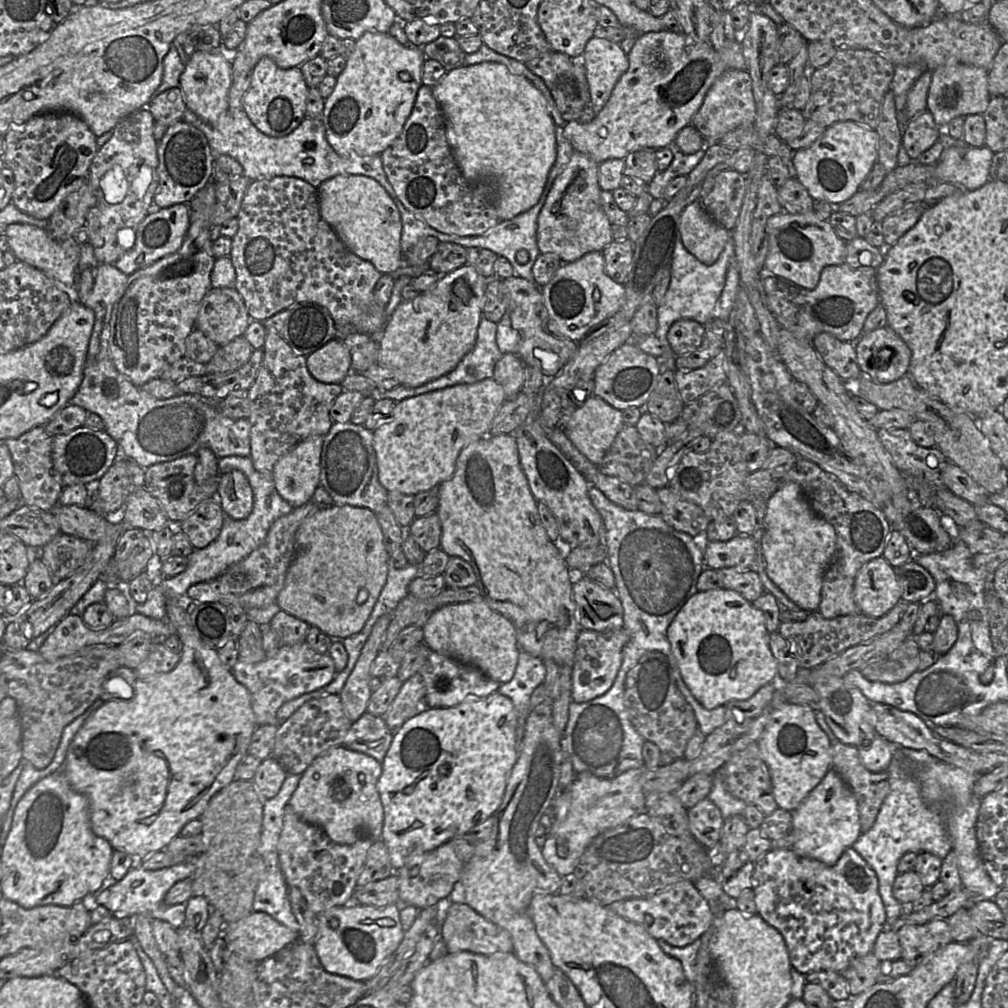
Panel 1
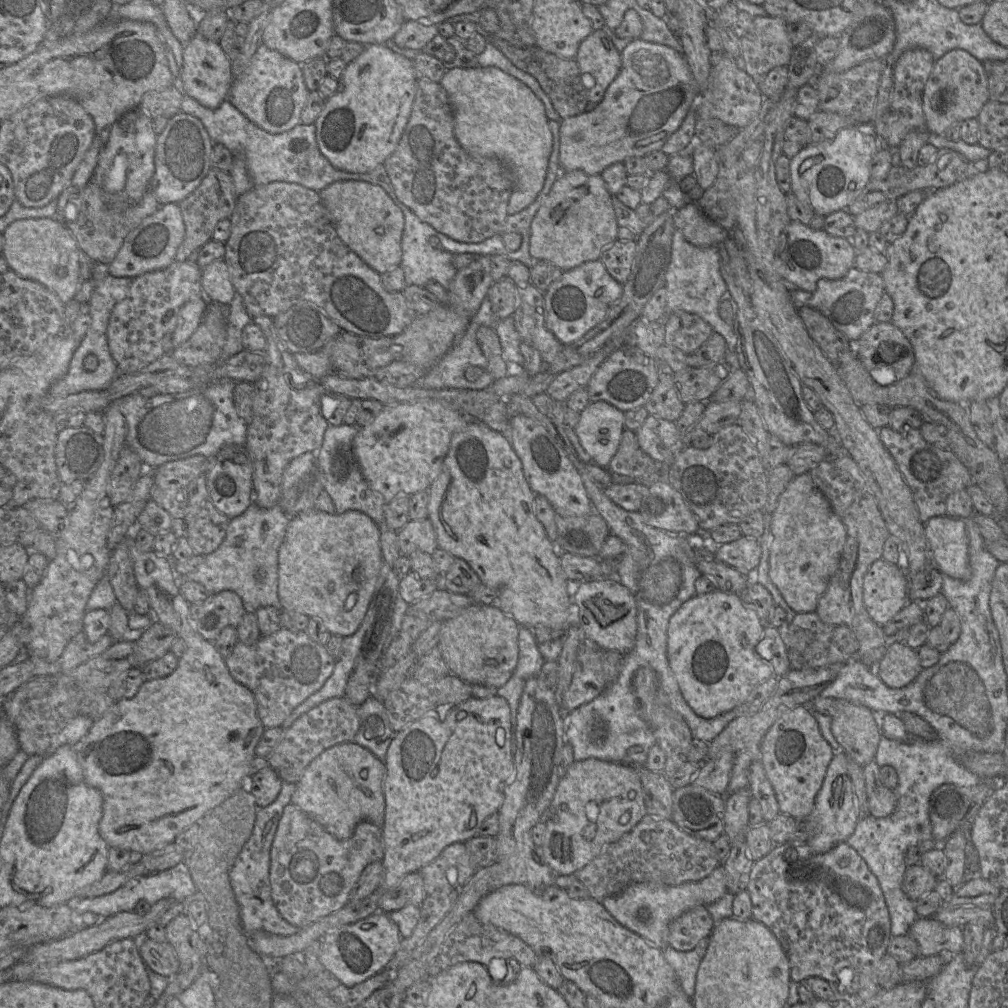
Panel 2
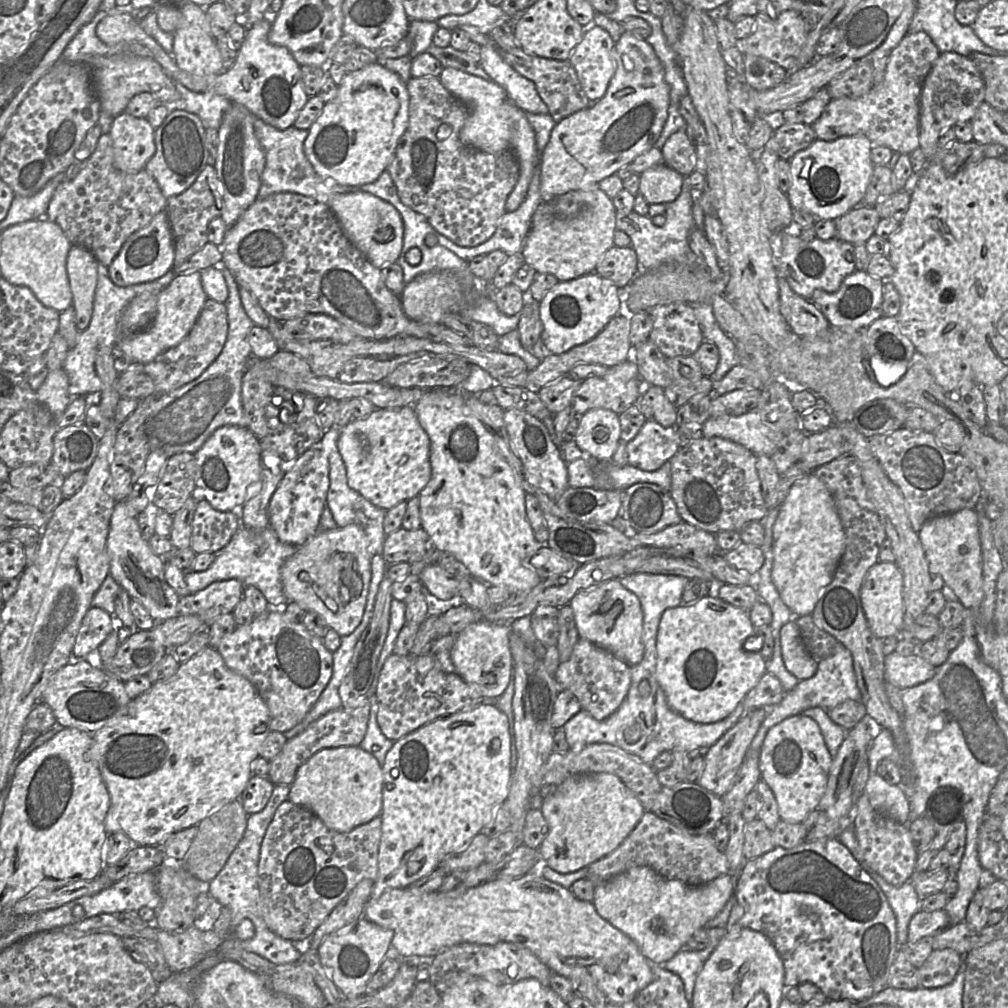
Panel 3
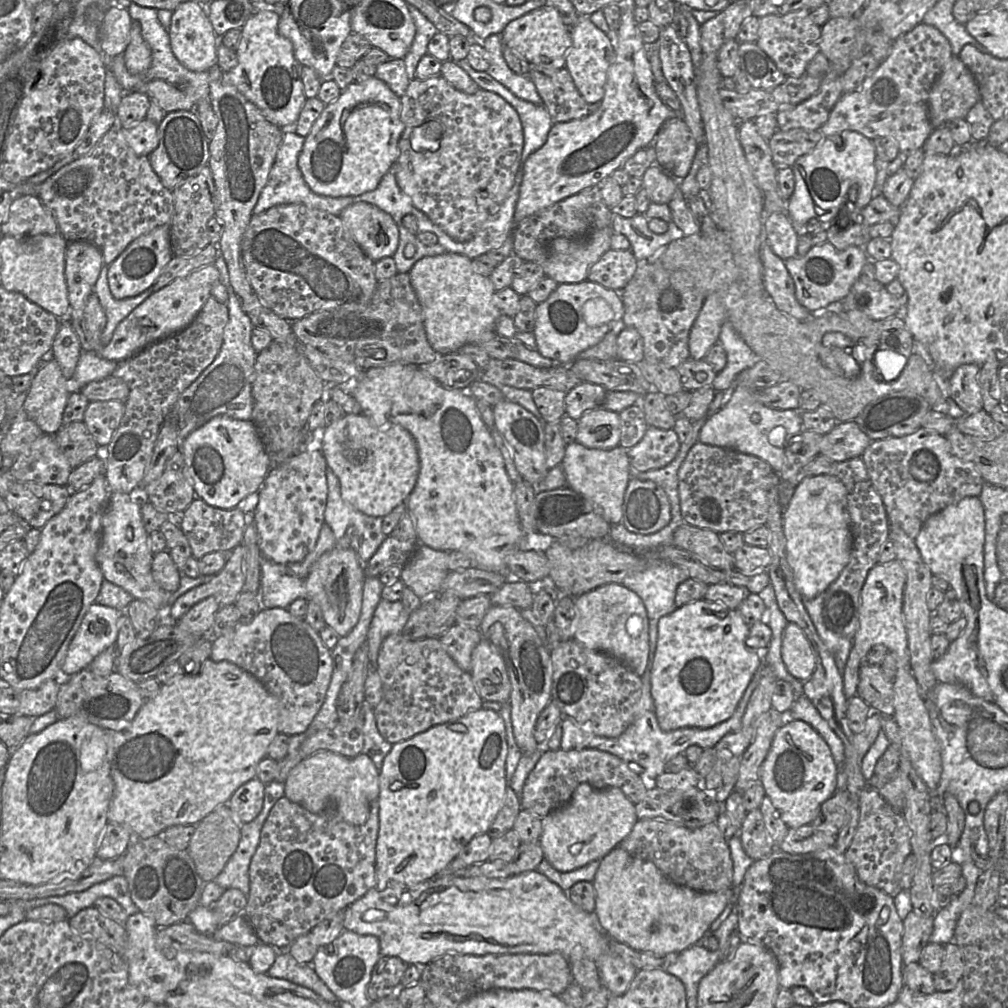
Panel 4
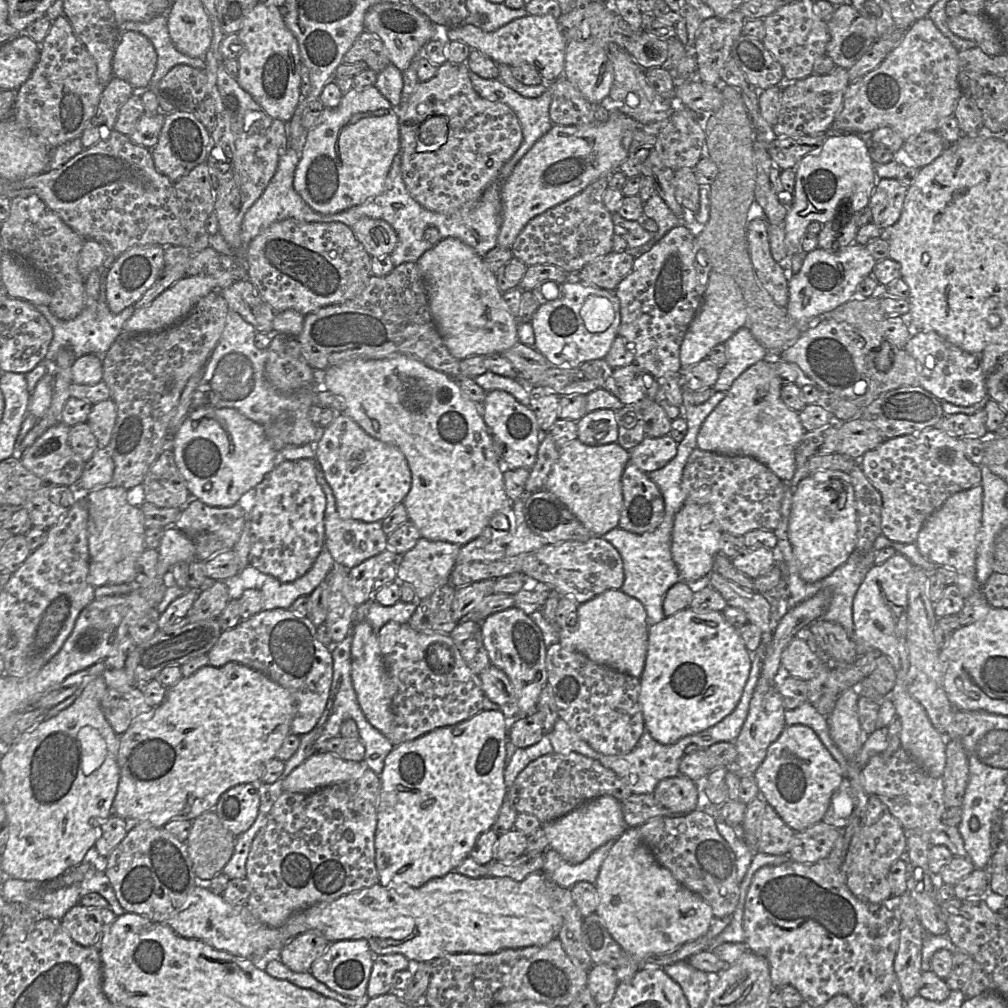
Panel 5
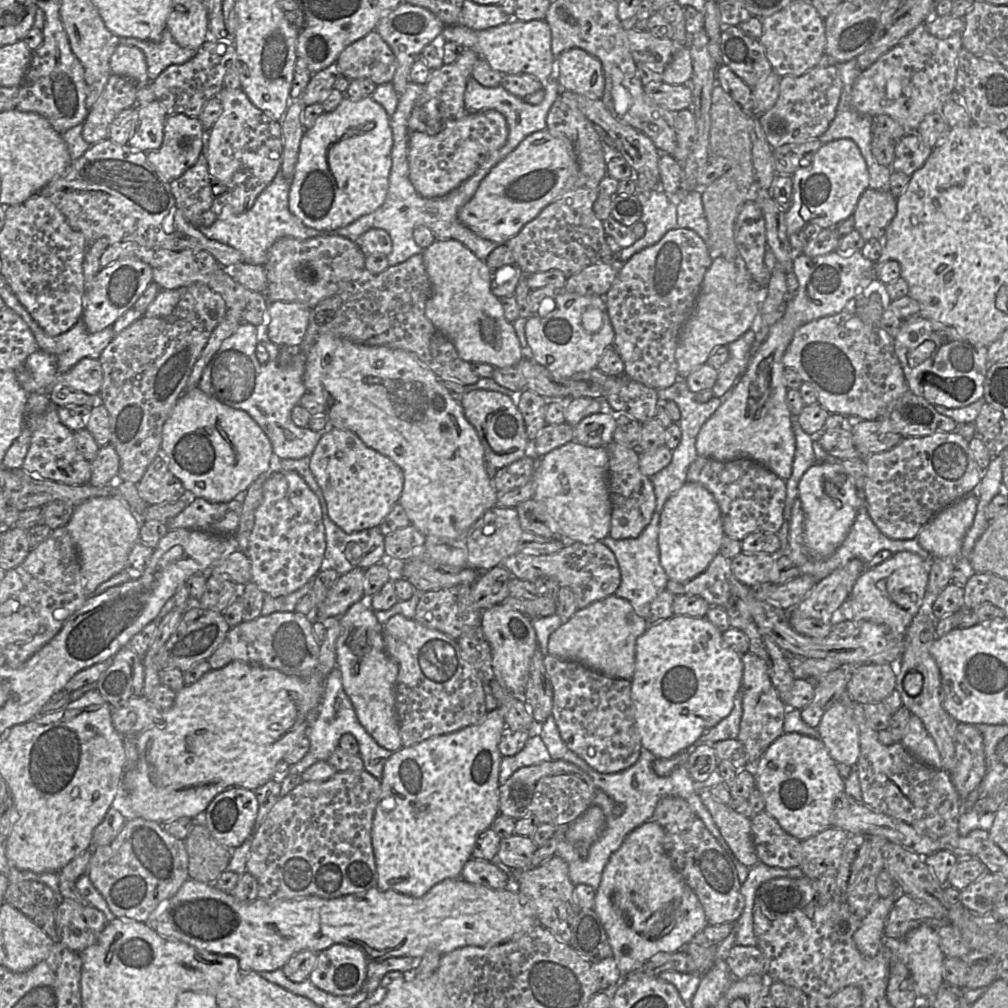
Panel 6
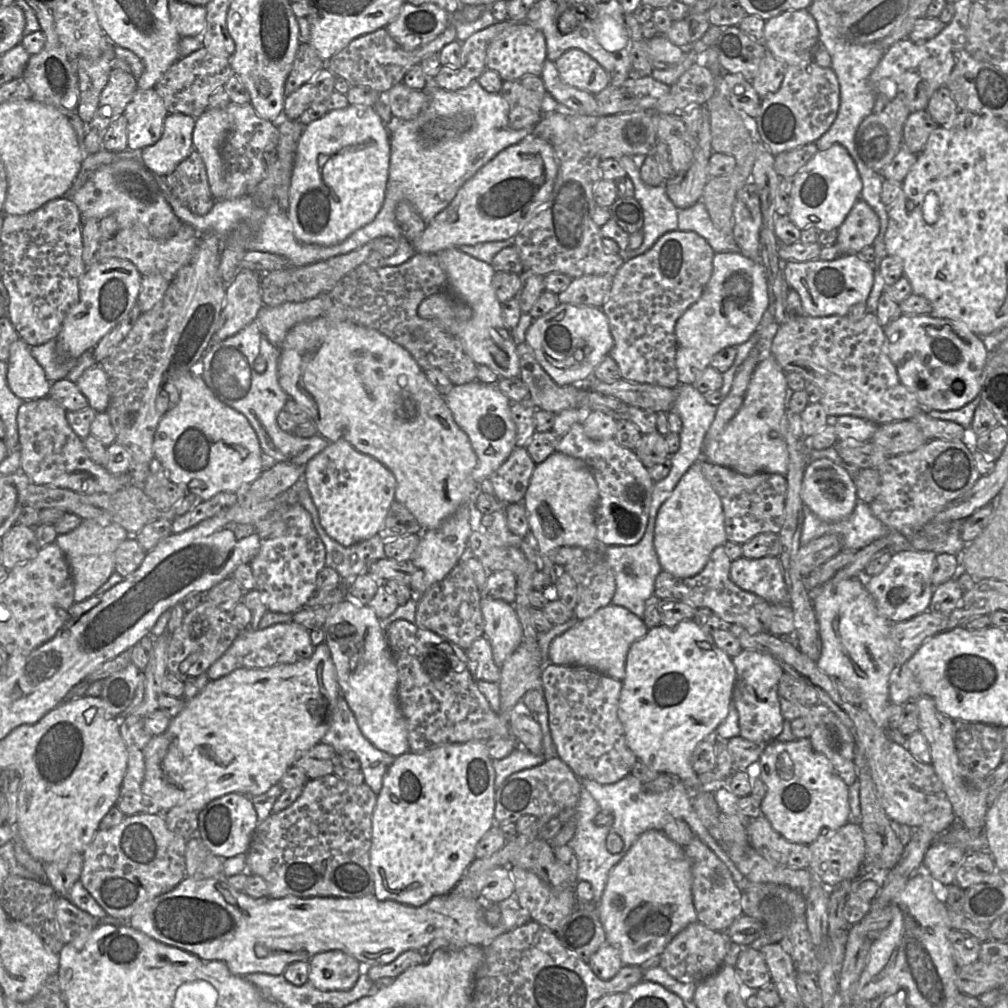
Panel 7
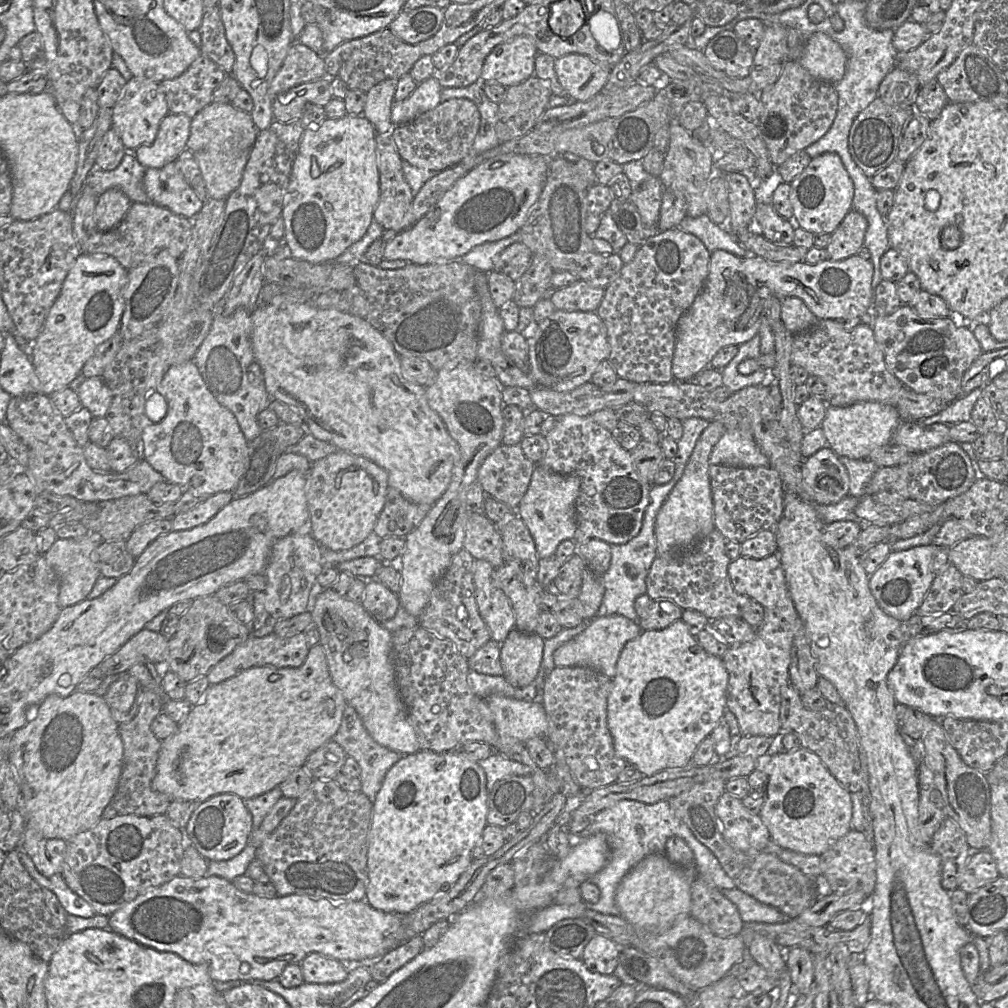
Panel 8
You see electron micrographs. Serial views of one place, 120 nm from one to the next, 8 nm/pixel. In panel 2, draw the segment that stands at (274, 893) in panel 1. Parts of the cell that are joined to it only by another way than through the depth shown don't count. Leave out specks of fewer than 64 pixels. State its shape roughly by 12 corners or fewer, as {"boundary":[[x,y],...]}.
{"boundary":[[296,784],[258,808],[229,873],[244,932],[290,936],[271,897],[270,851]]}

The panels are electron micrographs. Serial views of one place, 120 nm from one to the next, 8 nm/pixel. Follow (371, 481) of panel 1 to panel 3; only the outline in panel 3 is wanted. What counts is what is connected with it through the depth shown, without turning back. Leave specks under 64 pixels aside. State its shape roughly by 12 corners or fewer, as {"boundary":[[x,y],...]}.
{"boundary":[[341,428],[327,429],[319,448],[330,486],[319,530],[356,524],[370,554],[382,554],[386,511],[348,486],[337,447]]}

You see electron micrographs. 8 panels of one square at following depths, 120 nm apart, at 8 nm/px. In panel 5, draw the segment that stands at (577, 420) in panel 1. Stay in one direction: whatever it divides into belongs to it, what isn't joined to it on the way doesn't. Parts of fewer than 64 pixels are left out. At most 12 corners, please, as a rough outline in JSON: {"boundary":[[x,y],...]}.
{"boundary":[[615,411],[586,413],[577,439],[589,446],[617,442]]}

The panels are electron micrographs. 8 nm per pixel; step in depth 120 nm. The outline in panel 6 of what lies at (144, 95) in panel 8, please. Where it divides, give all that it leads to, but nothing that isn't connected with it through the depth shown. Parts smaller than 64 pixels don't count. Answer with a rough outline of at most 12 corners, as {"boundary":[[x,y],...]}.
{"boundary":[[158,100],[136,105],[134,151],[158,149],[168,116]]}

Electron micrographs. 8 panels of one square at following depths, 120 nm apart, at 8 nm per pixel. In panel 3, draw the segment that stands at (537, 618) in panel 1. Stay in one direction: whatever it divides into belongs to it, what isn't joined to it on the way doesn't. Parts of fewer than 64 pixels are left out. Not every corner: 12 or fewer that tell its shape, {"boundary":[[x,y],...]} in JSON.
{"boundary":[[459,387],[414,405],[421,528],[476,579],[529,591],[526,492]]}

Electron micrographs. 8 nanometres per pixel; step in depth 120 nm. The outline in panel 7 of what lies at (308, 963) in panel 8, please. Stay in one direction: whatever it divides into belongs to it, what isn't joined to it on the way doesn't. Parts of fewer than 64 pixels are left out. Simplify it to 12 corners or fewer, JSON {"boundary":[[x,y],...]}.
{"boundary":[[340,950],[309,960],[308,981],[321,991],[349,990],[360,962]]}

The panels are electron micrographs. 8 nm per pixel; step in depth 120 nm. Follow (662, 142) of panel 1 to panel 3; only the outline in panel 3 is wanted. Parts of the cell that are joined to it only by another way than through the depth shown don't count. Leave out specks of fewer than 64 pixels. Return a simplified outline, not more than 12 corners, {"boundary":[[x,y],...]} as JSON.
{"boundary":[[623,31],[605,95],[539,155],[549,202],[596,188],[654,146],[670,88]]}

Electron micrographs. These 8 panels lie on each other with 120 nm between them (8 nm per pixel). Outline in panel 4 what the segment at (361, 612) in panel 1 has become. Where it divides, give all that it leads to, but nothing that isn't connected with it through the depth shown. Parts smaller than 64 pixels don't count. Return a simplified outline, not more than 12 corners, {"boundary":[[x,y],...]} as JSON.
{"boundary":[[336,546],[310,568],[306,599],[339,637],[359,620],[365,578]]}

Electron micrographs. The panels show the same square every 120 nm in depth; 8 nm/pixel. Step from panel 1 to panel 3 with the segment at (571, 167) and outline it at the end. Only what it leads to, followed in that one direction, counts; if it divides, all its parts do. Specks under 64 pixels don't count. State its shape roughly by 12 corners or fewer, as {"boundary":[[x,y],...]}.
{"boundary":[[599,187],[551,200],[522,255],[568,281],[614,246],[616,208]]}

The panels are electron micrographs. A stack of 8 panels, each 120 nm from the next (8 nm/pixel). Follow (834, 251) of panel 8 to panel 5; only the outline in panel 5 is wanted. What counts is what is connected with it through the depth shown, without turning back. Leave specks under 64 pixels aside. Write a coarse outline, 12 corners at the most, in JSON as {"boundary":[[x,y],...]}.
{"boundary":[[878,179],[868,205],[872,222],[890,229],[901,216],[908,187]]}

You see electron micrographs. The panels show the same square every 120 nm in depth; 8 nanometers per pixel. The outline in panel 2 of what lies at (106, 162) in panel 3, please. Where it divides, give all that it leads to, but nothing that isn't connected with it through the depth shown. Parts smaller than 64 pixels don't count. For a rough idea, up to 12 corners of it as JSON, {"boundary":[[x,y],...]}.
{"boundary":[[91,179],[65,221],[85,256],[109,265],[126,236],[160,206],[148,190],[124,212]]}

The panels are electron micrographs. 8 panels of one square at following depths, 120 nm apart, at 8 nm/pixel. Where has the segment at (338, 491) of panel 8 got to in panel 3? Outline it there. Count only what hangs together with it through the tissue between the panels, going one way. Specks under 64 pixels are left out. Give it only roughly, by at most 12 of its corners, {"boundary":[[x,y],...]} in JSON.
{"boundary":[[414,406],[341,428],[348,486],[385,511],[431,478]]}

